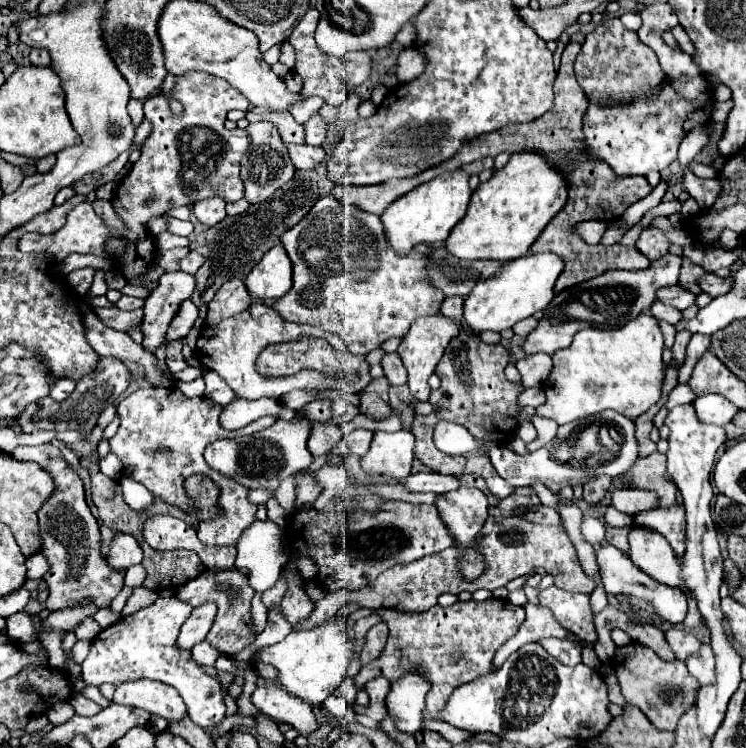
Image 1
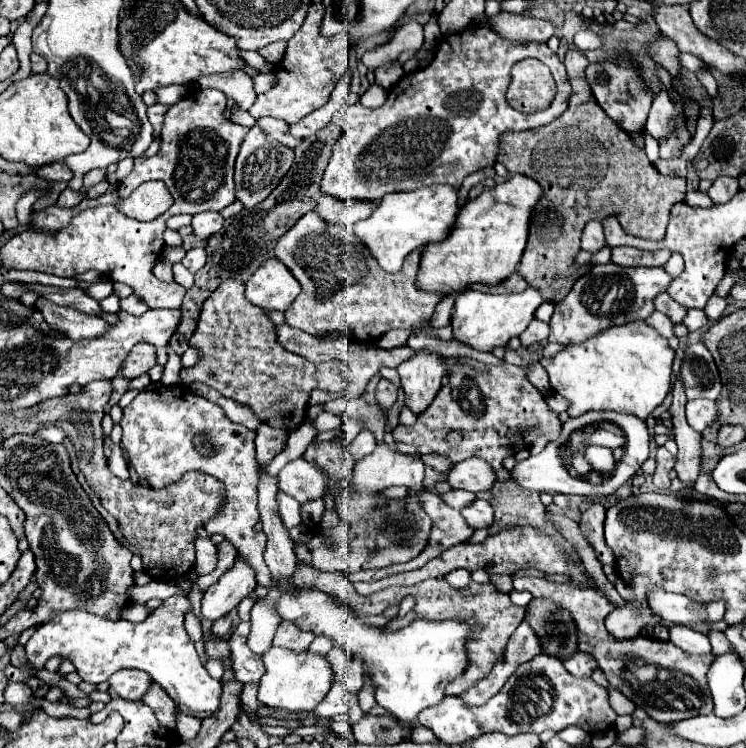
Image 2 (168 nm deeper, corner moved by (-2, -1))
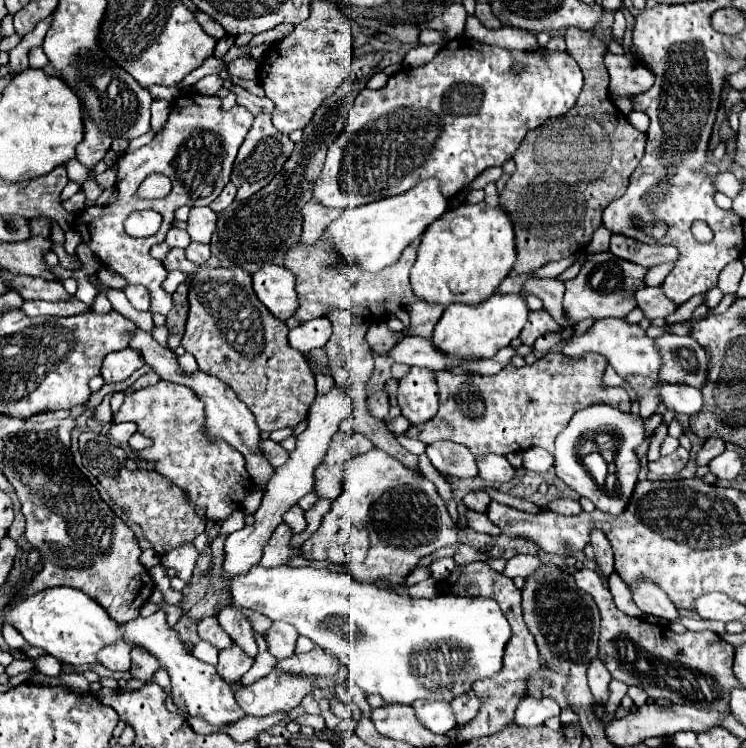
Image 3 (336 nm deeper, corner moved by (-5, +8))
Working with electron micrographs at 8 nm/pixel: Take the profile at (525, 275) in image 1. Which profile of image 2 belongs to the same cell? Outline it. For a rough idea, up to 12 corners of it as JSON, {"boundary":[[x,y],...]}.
{"boundary":[[467,289],[451,313],[455,341],[491,353],[519,337],[545,299]]}

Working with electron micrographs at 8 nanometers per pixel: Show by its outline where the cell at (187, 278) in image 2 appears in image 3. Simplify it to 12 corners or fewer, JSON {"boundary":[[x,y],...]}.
{"boundary":[[182,270],[168,272],[164,280],[164,290],[174,292],[186,274]]}

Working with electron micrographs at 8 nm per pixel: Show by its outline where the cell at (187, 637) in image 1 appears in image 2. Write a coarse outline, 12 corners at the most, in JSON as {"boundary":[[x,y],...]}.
{"boundary":[[241,555],[205,591],[201,615],[219,619],[253,593],[255,569]]}

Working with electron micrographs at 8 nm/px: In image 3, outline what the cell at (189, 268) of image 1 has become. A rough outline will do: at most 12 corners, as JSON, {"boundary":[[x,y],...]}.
{"boundary":[[190,242],[186,258],[204,264],[210,258],[210,246]]}

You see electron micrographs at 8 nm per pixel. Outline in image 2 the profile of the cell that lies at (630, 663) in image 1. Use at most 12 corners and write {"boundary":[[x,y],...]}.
{"boundary":[[513,575],[569,609],[581,651],[659,723],[713,713],[707,671],[655,637],[617,639],[593,585]]}

